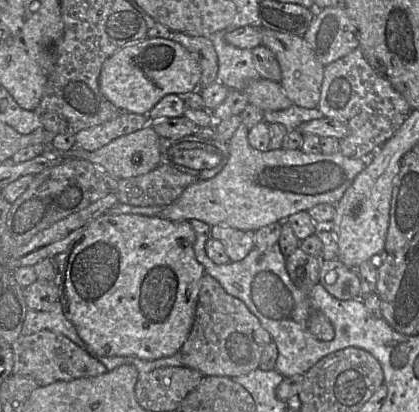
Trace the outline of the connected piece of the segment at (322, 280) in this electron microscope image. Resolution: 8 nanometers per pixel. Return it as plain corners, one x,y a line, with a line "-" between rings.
339,259
321,262
319,283
339,300
360,298
361,281
357,271
347,267

